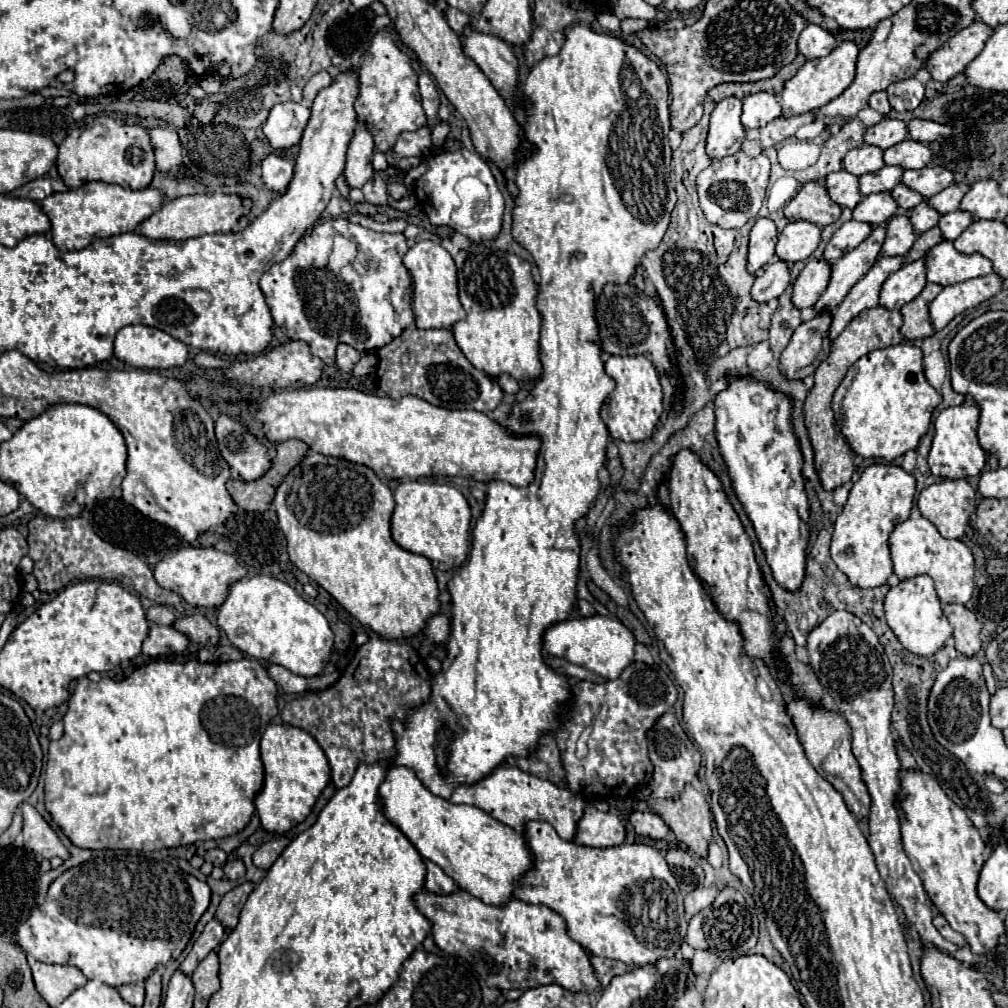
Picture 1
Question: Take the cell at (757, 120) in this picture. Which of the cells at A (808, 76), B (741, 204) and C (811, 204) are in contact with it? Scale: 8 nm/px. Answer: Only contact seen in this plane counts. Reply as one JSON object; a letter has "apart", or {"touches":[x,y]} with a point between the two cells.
{"A":{"touches":[781,105]},"B":"apart","C":"apart"}

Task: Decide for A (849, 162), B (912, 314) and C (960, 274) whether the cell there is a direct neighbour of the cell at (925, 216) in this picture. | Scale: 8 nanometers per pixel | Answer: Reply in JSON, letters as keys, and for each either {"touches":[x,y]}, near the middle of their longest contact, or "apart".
{"A":"apart","B":"apart","C":"apart"}

